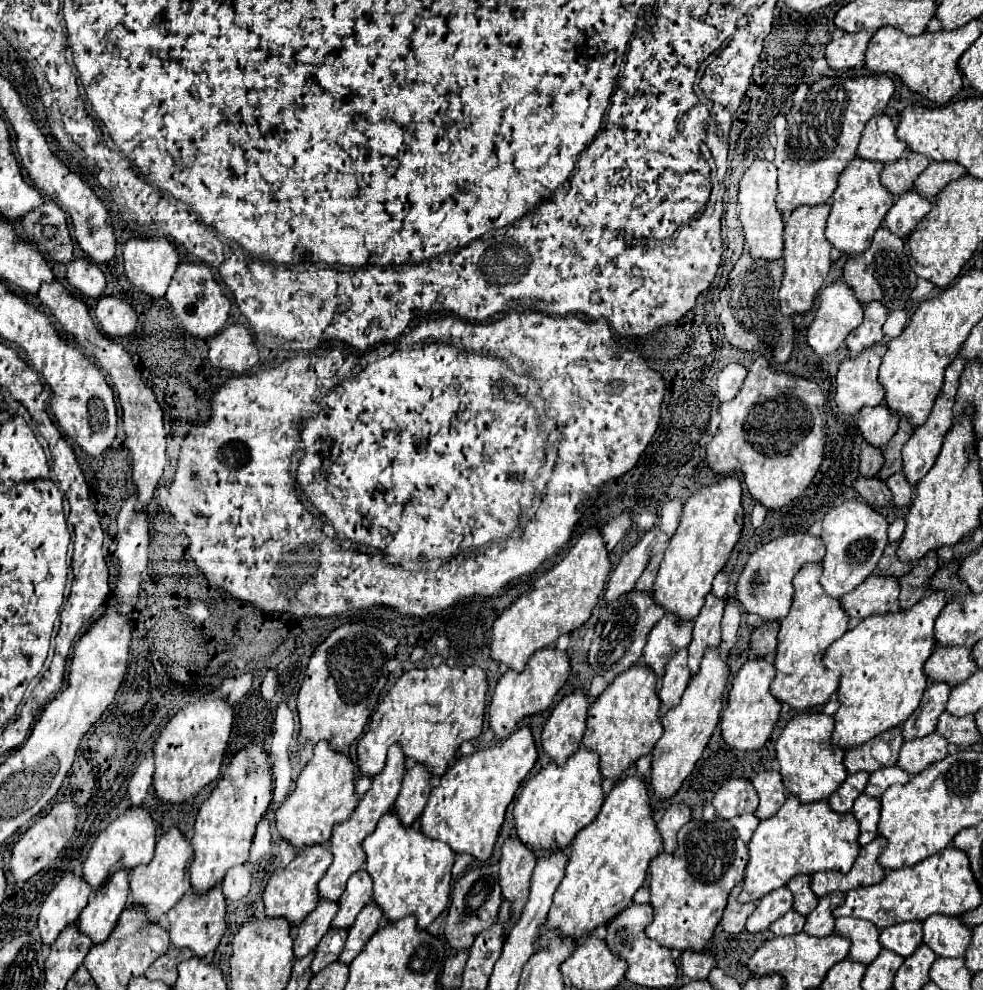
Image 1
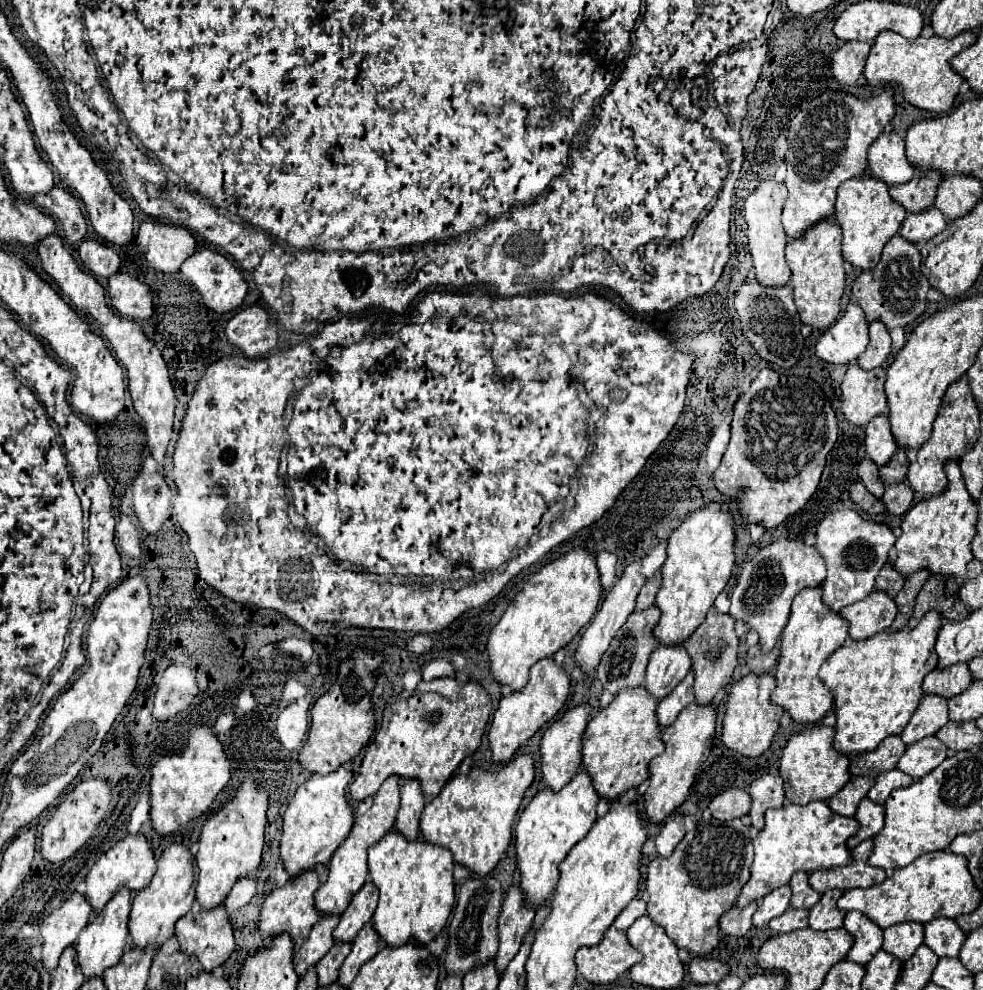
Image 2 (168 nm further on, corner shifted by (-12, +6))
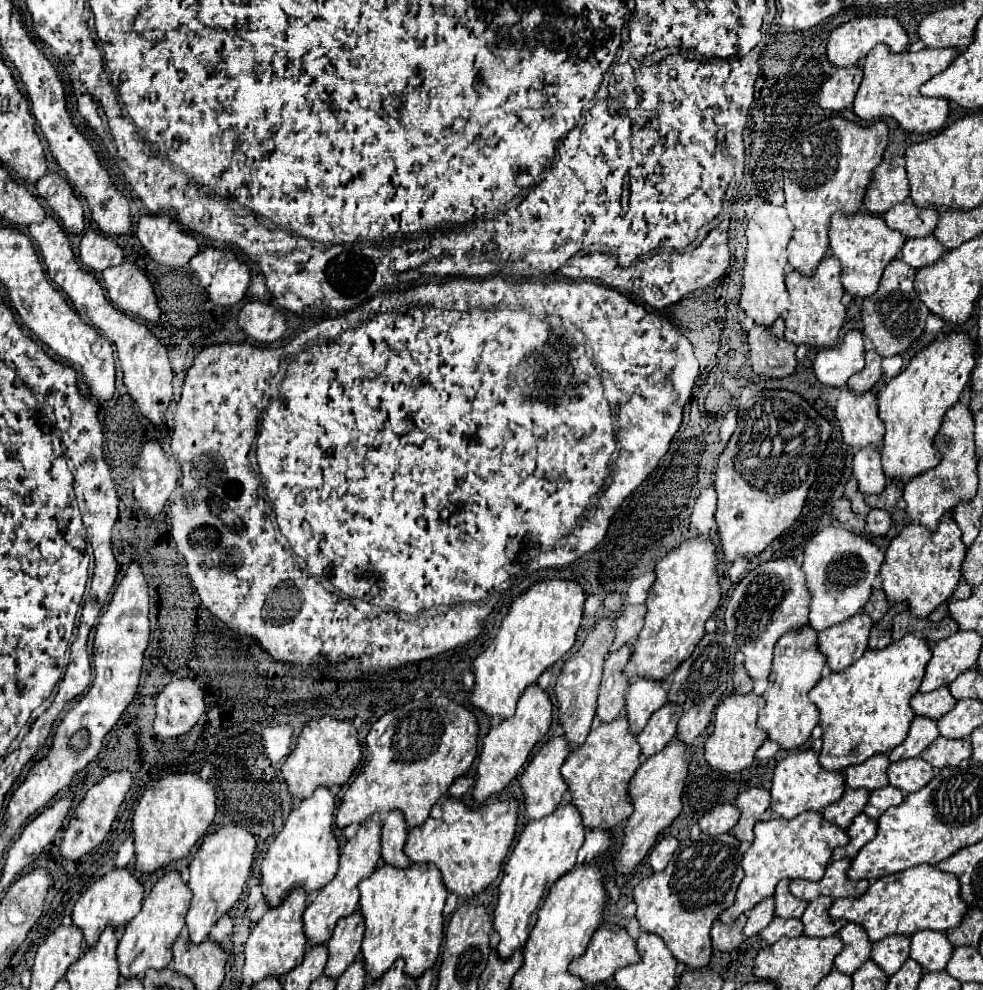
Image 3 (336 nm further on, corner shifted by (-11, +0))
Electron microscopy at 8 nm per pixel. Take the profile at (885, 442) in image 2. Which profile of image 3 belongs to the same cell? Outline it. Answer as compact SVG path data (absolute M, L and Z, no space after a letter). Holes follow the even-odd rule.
M872 446L860 450L852 458L852 474L858 480L862 494L878 494L886 488L886 476L880 468L880 452Z

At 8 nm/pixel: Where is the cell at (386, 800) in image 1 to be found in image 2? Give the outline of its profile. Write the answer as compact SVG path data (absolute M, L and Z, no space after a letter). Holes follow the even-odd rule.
M389 776L383 782L383 786L379 788L379 792L373 796L371 808L355 820L349 836L335 850L335 854L329 862L329 878L315 892L315 906L321 914L341 914L347 908L353 894L365 884L367 874L369 874L367 872L367 848L371 844L375 844L377 840L381 840L393 828L395 812L399 810L399 788L401 788L401 784L403 784L403 780L399 780L399 776Z

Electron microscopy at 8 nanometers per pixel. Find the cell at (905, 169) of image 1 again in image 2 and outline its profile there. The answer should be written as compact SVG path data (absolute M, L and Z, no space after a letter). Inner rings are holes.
M921 170L921 174L911 178L907 184L891 186L889 194L895 202L903 204L907 212L921 212L933 204L939 180L941 176L937 170Z

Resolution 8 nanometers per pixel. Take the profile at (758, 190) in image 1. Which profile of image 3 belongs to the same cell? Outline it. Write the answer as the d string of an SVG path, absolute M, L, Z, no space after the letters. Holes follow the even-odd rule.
M764 202L748 222L746 228L746 264L742 272L742 294L738 306L750 318L754 318L760 326L772 326L776 318L780 318L788 310L788 290L784 286L784 268L788 264L786 246L790 242L792 224L782 206L774 206ZM760 212L760 216L756 216Z

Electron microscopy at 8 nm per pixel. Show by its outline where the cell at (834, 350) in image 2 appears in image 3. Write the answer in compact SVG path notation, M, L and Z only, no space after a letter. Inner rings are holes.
M850 330L834 348L824 348L816 354L814 374L824 386L844 388L848 378L864 368L862 332Z

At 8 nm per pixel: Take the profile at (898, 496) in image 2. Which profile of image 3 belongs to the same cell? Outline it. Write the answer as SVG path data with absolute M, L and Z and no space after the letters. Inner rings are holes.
M870 510L866 516L866 530L872 536L884 536L890 528L890 514L886 510Z

